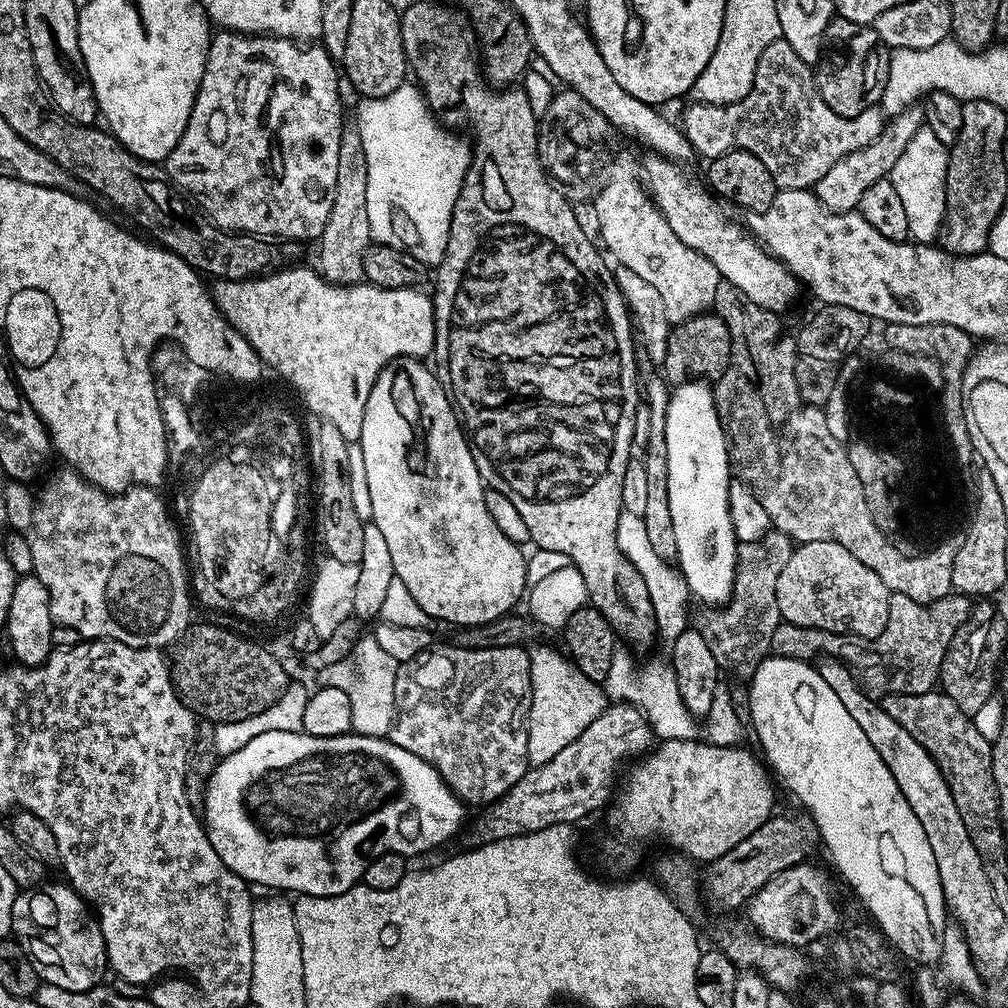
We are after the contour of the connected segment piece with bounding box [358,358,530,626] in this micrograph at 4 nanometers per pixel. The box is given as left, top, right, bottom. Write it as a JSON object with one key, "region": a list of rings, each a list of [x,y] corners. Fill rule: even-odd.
{"region":[[[397,358],[391,360],[378,374],[374,386],[367,389],[364,397],[364,417],[362,418],[362,430],[358,441],[360,456],[364,459],[364,484],[368,487],[368,504],[372,507],[371,523],[386,538],[386,547],[390,550],[390,562],[394,562],[396,578],[401,579],[406,589],[410,592],[418,605],[422,606],[426,614],[433,621],[445,620],[455,626],[482,625],[493,623],[501,616],[507,616],[513,611],[516,603],[523,601],[526,596],[526,585],[529,583],[528,568],[524,565],[524,556],[521,545],[508,540],[498,526],[492,521],[491,515],[486,510],[483,501],[486,489],[486,481],[480,477],[478,466],[472,457],[472,450],[462,431],[461,421],[454,411],[454,405],[435,371],[424,364],[419,364],[416,358]]]}

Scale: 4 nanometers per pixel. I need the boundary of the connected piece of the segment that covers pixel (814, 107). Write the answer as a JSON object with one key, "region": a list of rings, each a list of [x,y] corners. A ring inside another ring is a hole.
{"region":[[[782,38],[770,42],[770,46],[766,46],[766,50],[762,50],[762,58],[758,58],[758,70],[754,74],[754,86],[750,90],[750,94],[746,94],[746,98],[742,98],[733,104],[702,104],[692,102],[689,105],[688,113],[684,116],[684,124],[682,123],[682,131],[687,136],[688,141],[692,143],[693,153],[700,155],[701,152],[704,158],[711,158],[732,152],[736,148],[738,150],[746,150],[750,154],[762,158],[762,166],[766,166],[766,170],[770,170],[770,178],[774,178],[777,189],[811,189],[818,182],[818,178],[822,178],[822,174],[826,174],[826,170],[830,170],[830,166],[834,166],[834,162],[838,162],[838,158],[846,158],[846,154],[850,154],[854,150],[862,150],[862,146],[870,146],[870,142],[874,142],[874,138],[878,138],[878,134],[882,134],[886,123],[883,111],[876,106],[862,110],[862,114],[857,116],[839,116],[834,114],[834,110],[830,110],[830,106],[826,106],[826,102],[822,102],[822,98],[816,92],[816,78],[813,69],[806,62],[802,62],[802,58],[798,58],[798,54],[794,54],[794,49],[790,46],[790,42],[786,42]]]}

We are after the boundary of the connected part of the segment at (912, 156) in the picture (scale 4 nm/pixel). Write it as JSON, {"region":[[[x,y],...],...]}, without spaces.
{"region":[[[928,127],[920,128],[889,176],[904,204],[909,237],[919,244],[932,244],[939,237],[945,210],[945,176],[948,173],[948,146]]]}

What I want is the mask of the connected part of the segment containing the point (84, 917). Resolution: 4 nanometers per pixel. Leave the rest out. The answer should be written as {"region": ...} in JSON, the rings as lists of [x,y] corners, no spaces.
{"region":[[[64,882],[23,889],[14,902],[11,935],[26,950],[41,981],[62,986],[62,990],[85,992],[97,987],[104,968],[106,972],[109,967],[100,921],[90,914],[85,900]]]}

